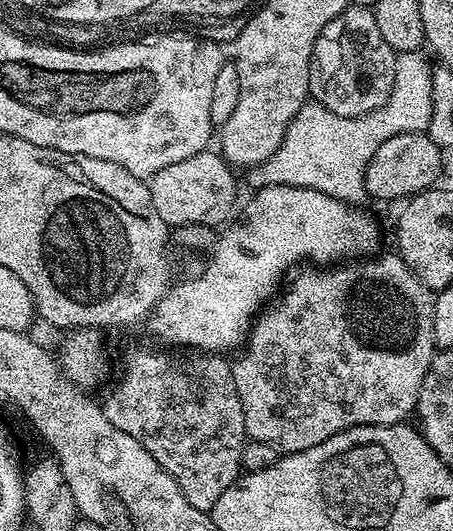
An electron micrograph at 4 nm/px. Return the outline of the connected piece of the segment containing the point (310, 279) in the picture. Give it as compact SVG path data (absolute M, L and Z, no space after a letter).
M378 253L373 257L363 257L353 261L343 261L337 265L323 267L310 265L307 266L307 271L299 270L297 272L299 275L290 284L288 284L289 282L285 284L286 292L284 292L284 287L281 294L273 300L272 305L267 306L255 318L250 334L246 336L245 344L237 356L239 359L233 360L232 363L236 393L240 397L240 405L244 409L246 434L253 442L268 445L278 453L303 451L312 449L312 445L320 445L320 441L328 441L328 437L341 431L347 431L349 427L392 425L409 420L415 414L420 385L436 354L436 344L432 333L435 292L426 287L424 281L420 281L420 277L416 277L416 273L412 273L412 269L404 262L401 255L397 253L382 254Z

